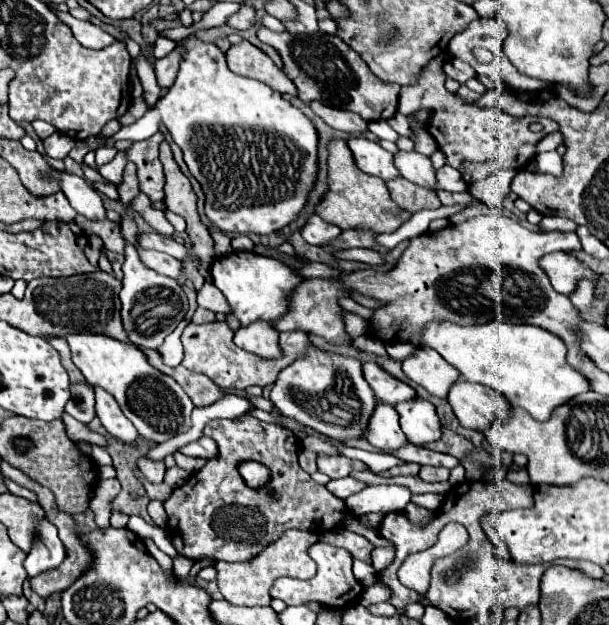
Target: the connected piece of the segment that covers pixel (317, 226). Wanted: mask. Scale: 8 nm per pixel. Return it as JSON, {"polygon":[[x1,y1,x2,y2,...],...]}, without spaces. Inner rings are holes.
{"polygon":[[313,215,307,221,307,225,301,229,301,235,303,235,303,239,309,245,325,247,325,245,329,245,333,239,337,239,341,235,341,229,337,225,331,225,327,221,321,221,319,215]]}

